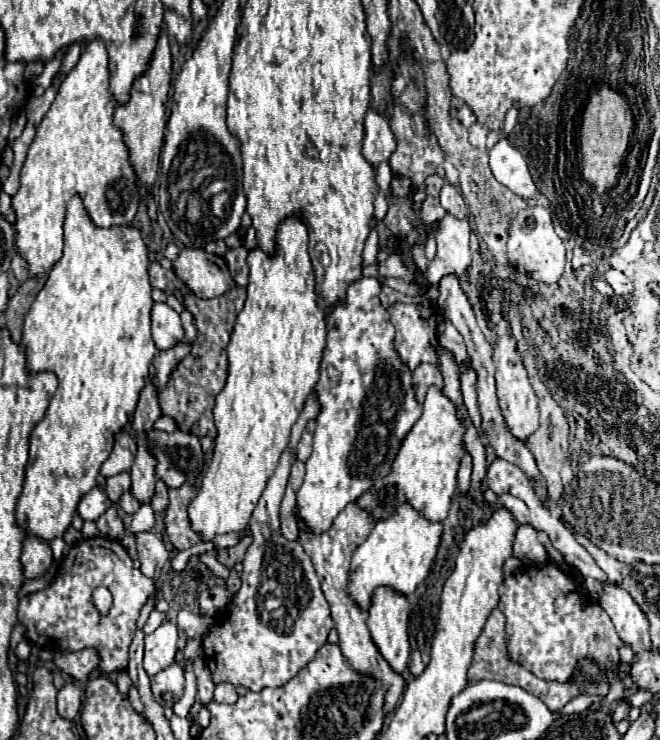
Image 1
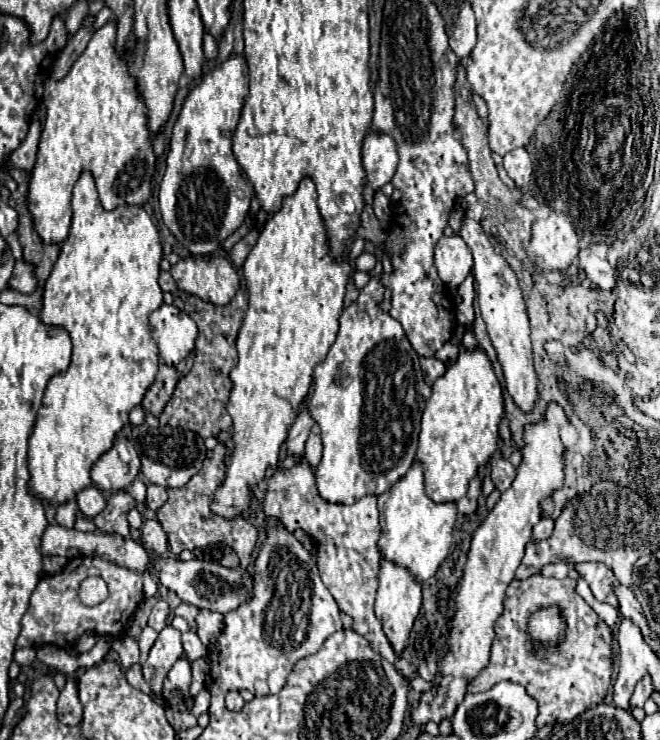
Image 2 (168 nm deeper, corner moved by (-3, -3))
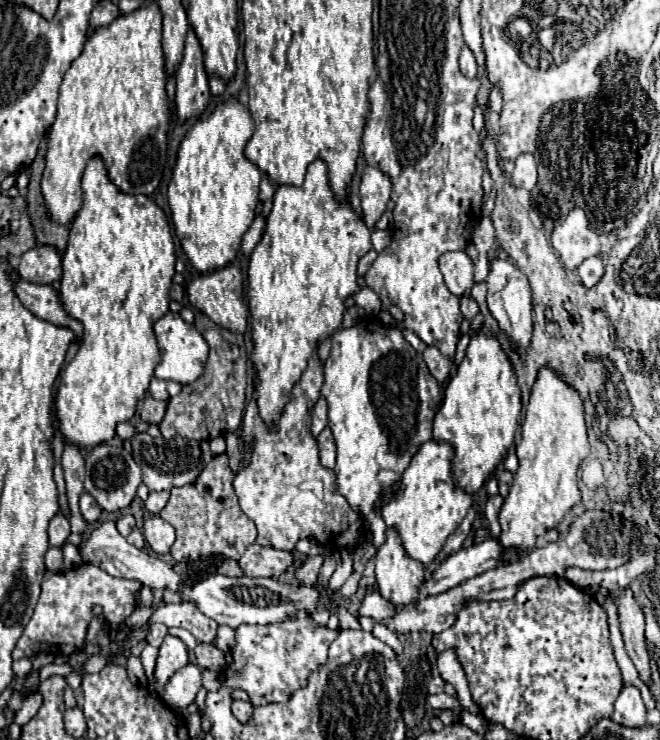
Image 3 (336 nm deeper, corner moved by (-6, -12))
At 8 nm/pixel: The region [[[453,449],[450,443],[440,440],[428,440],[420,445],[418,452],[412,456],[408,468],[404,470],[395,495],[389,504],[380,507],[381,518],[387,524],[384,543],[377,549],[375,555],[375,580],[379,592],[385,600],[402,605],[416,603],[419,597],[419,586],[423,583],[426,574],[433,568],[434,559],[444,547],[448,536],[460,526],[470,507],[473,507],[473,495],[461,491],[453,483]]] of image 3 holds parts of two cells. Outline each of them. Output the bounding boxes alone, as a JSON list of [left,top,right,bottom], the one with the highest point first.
[[379,439,473,573],[375,527,427,605]]

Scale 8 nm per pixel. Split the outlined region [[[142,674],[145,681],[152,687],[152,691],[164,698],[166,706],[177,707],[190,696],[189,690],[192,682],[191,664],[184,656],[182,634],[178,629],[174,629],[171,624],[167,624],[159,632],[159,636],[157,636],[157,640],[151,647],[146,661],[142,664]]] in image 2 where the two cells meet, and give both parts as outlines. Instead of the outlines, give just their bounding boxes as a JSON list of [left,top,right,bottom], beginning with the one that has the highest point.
[[142,624,184,694],[162,656,192,708]]

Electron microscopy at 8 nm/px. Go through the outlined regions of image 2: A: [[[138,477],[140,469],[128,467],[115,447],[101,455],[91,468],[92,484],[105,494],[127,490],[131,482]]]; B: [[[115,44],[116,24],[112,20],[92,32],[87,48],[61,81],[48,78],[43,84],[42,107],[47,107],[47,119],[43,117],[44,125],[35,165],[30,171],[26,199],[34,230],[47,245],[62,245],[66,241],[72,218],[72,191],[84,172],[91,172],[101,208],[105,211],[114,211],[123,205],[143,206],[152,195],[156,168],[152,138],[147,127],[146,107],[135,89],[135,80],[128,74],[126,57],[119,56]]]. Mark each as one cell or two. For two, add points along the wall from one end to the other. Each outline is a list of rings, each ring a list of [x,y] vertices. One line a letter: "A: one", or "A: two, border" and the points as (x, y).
A: one
B: one

